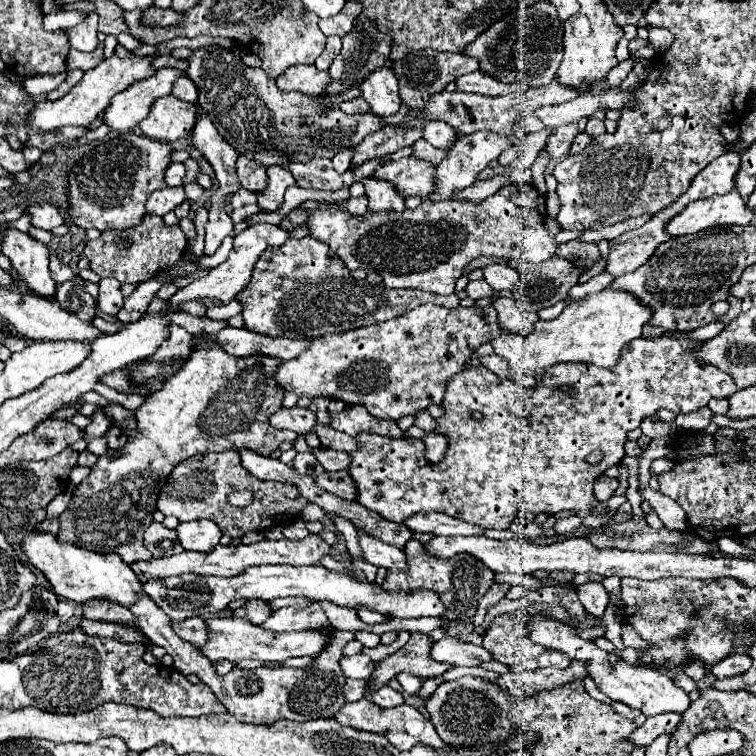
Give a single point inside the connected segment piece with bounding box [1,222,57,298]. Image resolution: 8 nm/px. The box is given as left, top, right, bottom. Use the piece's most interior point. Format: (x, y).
(30, 258)

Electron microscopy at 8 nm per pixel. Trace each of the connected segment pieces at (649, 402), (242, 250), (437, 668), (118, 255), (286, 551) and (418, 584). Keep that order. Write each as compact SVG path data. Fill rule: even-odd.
M637 338L623 346L619 362L611 368L589 366L583 362L561 362L561 366L553 366L553 370L549 370L549 374L545 374L533 388L525 388L515 380L501 380L483 366L463 370L449 380L449 390L445 390L445 402L441 404L445 416L437 418L437 432L449 436L445 460L437 464L427 462L425 444L419 438L387 438L365 432L357 438L361 448L351 452L353 462L349 466L349 474L359 490L357 502L391 522L403 522L419 512L443 512L497 530L509 528L519 510L533 514L571 510L575 516L584 519L591 515L597 503L593 493L595 478L623 460L625 436L629 430L639 428L643 418L653 416L659 408L667 408L675 414L693 412L707 406L711 398L729 398L737 392L725 372L687 354L689 348L697 346L701 346L701 342L683 338ZM471 412L481 412L483 418L473 420ZM593 450L601 450L605 456L597 466L585 462L585 456Z
M255 224L255 226L245 228L241 234L235 236L233 248L231 248L231 252L229 252L229 258L227 258L221 266L209 270L209 274L207 274L205 278L201 278L201 280L197 280L197 282L193 282L193 284L177 290L175 296L169 298L171 310L179 310L179 304L181 304L181 302L191 302L191 300L197 300L197 298L201 298L201 296L217 298L217 300L221 300L223 304L225 304L225 302L231 302L231 300L249 284L249 278L251 278L251 272L253 272L253 266L255 266L259 254L261 254L265 248L269 248L269 246L281 246L287 238L289 238L289 232L283 230L283 228L279 228L279 226L275 226L275 224Z
M413 632L409 642L401 650L387 656L383 662L377 662L377 668L373 672L373 686L367 688L365 696L375 692L379 686L387 684L399 672L409 672L409 674L419 676L419 678L421 676L433 678L433 676L441 676L447 670L451 670L453 666L431 658L431 654L429 654L431 646L433 646L433 640L429 638L429 634Z
M145 214L141 222L133 228L127 230L105 230L97 240L87 240L85 244L85 256L91 262L91 270L99 276L113 276L121 284L131 282L131 284L141 284L149 278L153 278L157 272L163 268L173 266L177 262L180 250L185 253L188 248L188 239L179 225L169 226L163 222L161 216ZM119 236L127 236L133 244L129 248L117 248L115 240Z
M309 534L303 540L261 540L257 544L229 544L229 546L217 546L211 552L181 552L179 556L163 556L155 558L151 562L135 562L131 568L135 570L136 575L143 580L149 578L167 578L175 574L201 574L201 576L237 576L241 574L247 566L261 566L261 564L291 564L291 566L307 566L307 564L319 564L323 556L331 552L331 546L319 536L319 534Z
M409 540L405 544L405 554L407 554L407 568L405 570L387 570L387 578L383 582L385 590L415 590L415 588L431 588L437 594L441 594L447 612L445 618L451 620L445 630L451 636L457 636L461 640L481 644L483 638L471 634L473 630L473 616L479 604L479 598L491 588L493 584L493 570L489 570L483 562L469 554L457 554L453 558L435 558L425 550L425 544L419 540Z

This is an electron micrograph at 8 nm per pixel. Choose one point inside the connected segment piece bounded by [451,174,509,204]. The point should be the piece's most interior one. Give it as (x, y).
(482, 189)

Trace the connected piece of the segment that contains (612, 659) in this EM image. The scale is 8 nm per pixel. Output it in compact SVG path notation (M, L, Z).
M519 610L519 612L527 622L527 630L529 630L527 634L529 634L533 644L541 644L545 648L565 652L571 660L585 662L585 668L587 668L589 676L595 680L597 688L601 692L605 692L611 700L623 702L631 708L637 708L645 716L653 716L653 714L661 714L661 712L681 712L683 714L685 708L689 708L689 696L681 688L677 688L673 684L673 680L651 670L649 666L629 664L623 658L619 658L617 654L601 650L593 640L581 638L579 630L575 630L573 624L563 622L559 618L553 618L545 612L535 612L535 614L527 612L527 610Z

